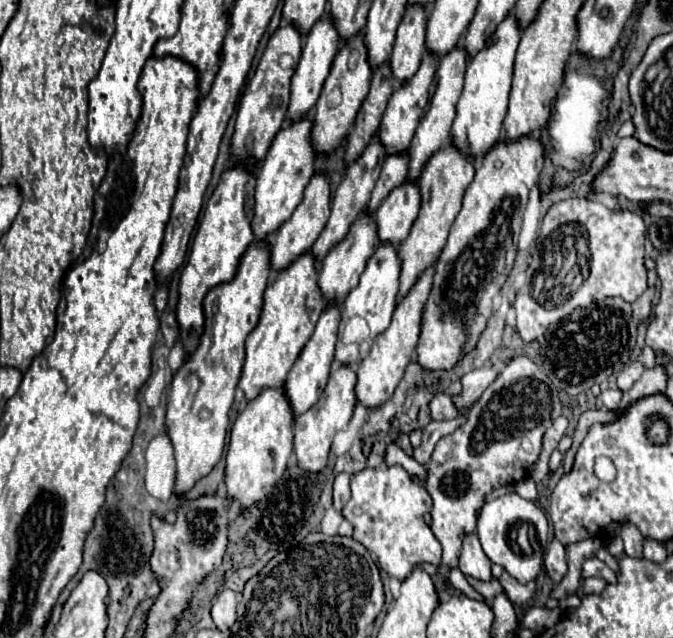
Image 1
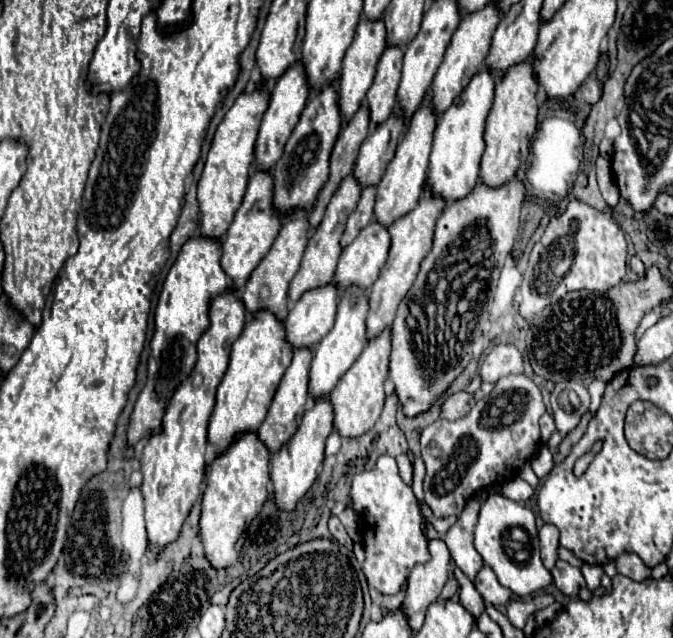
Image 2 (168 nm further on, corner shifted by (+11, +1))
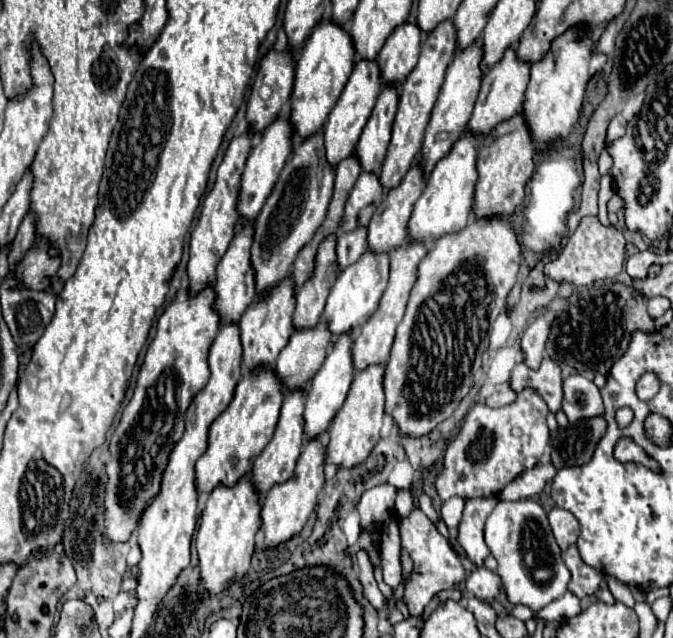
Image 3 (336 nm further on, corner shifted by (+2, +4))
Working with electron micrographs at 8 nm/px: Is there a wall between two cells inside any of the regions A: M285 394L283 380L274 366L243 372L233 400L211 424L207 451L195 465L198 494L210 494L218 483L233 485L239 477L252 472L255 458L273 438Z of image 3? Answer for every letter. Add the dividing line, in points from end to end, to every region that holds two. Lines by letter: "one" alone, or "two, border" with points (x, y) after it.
A: one

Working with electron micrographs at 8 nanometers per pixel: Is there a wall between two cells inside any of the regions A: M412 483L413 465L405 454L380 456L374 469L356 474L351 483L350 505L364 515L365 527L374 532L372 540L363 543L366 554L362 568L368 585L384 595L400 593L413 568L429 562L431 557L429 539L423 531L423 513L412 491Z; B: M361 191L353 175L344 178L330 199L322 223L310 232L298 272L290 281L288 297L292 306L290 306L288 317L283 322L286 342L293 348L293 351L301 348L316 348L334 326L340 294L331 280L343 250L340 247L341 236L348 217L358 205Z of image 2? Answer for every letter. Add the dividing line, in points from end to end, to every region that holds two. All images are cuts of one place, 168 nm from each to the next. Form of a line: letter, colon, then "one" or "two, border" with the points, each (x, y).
A: two, border (395, 457), (398, 473), (401, 479), (410, 487)
B: two, border (330, 282), (321, 287), (306, 291), (292, 304)

